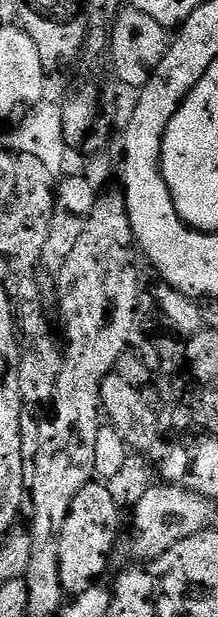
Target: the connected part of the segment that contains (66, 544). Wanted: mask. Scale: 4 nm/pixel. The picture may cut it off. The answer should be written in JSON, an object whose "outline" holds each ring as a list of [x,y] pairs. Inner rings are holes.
{"outline":[[[92,479],[73,499],[69,507],[69,516],[65,518],[65,527],[61,527],[61,551],[59,552],[59,566],[61,567],[61,587],[64,594],[78,595],[89,591],[102,577],[111,561],[111,552],[119,541],[119,505],[115,497],[106,489],[106,484]]]}

